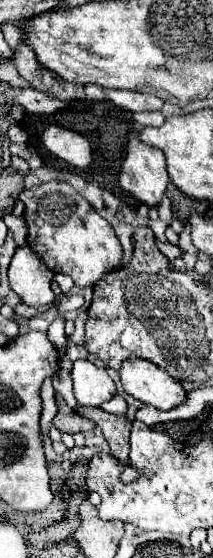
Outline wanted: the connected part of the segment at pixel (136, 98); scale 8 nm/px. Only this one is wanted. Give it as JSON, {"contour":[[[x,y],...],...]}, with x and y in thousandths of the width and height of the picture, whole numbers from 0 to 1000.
{"contour":[[[507,158],[507,161],[488,161],[488,168],[554,194],[582,194],[582,197],[610,197],[610,201],[648,201],[648,197],[751,197],[761,186],[770,186],[751,176],[732,176],[714,168],[676,168],[676,165]]]}

